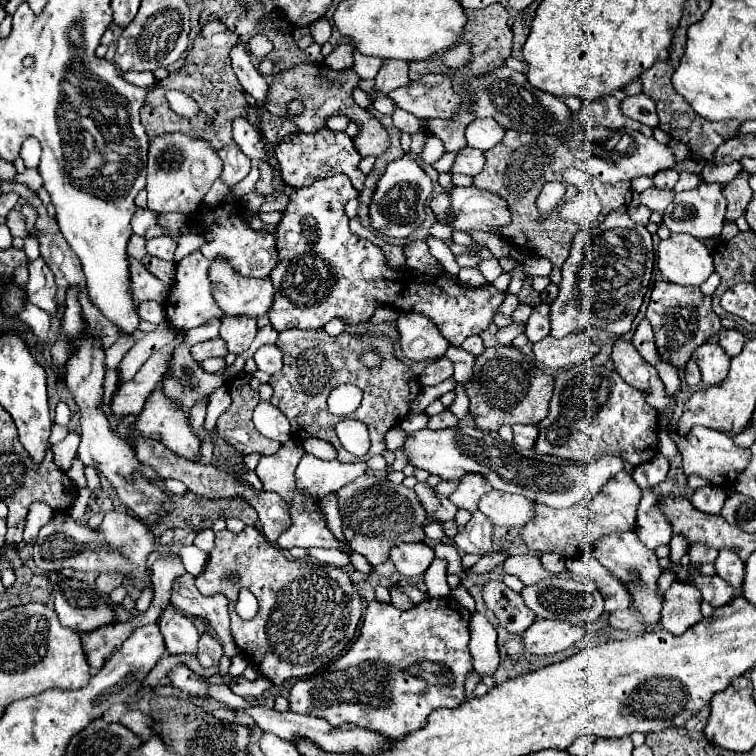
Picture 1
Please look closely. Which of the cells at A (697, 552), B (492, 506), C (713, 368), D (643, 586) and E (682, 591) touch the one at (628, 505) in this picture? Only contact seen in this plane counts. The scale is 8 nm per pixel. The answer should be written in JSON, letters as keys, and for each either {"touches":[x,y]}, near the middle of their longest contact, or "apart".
{"A":"apart","B":{"touches":[533,514]},"C":"apart","D":{"touches":[608,533]},"E":"apart"}

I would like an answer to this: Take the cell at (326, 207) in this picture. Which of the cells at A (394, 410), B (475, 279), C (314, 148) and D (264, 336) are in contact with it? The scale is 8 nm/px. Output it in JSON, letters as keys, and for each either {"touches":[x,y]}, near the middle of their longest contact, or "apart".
{"A":{"touches":[300,328]},"B":{"touches":[469,286]},"C":{"touches":[330,176]},"D":{"touches":[274,328]}}

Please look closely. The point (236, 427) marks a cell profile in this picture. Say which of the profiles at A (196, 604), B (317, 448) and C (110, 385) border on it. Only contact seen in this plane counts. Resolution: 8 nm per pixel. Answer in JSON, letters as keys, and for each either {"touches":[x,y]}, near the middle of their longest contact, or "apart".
{"A":"apart","B":"apart","C":"apart"}

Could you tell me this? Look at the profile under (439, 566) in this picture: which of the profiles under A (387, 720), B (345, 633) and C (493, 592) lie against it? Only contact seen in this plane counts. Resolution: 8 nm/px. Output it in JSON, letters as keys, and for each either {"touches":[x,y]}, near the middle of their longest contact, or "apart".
{"A":{"touches":[439,597]},"B":"apart","C":"apart"}

